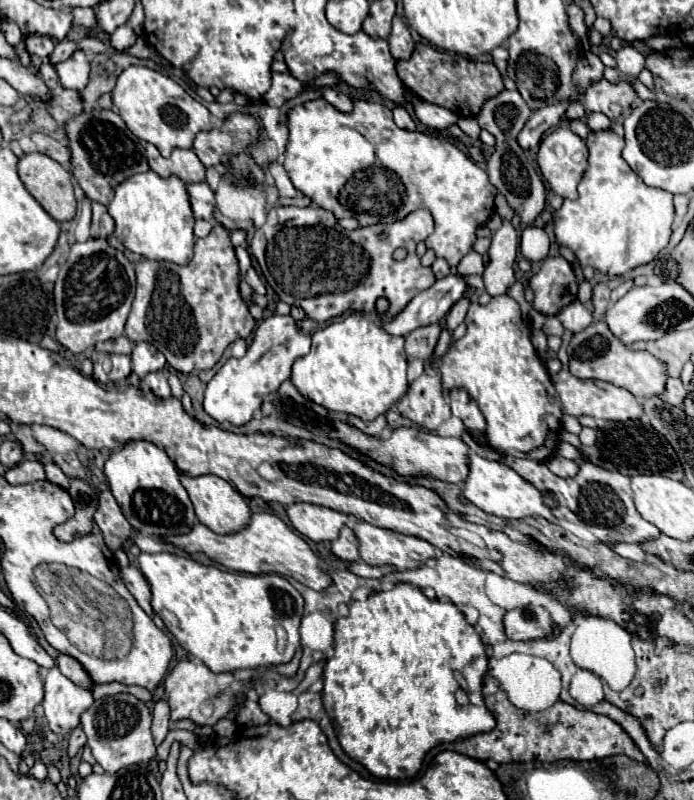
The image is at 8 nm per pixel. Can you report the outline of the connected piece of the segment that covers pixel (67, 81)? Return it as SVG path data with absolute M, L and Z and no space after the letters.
M76 51L70 59L62 61L60 65L54 65L60 85L64 89L84 89L88 83L88 71L90 71L90 63L88 57L84 55L84 51Z

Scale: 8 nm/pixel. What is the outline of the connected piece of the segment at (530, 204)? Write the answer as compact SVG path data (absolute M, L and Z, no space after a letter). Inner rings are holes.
M502 91L496 97L488 99L476 121L482 129L486 129L488 133L494 135L496 139L496 147L494 153L488 159L488 175L490 175L490 183L508 199L510 207L520 215L522 223L530 225L534 223L534 219L542 213L544 203L546 203L546 187L544 181L540 179L540 175L536 173L536 169L532 167L532 163L526 159L522 147L516 143L518 133L522 131L524 123L528 121L528 117L532 115L532 111L528 109L526 101L520 97L518 91ZM544 199L544 201L542 201Z

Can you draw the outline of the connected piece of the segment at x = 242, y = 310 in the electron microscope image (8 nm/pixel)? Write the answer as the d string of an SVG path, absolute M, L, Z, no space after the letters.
M214 225L210 235L196 241L194 257L188 265L176 265L170 261L148 261L142 259L136 265L136 299L132 303L130 317L126 321L126 337L132 343L154 343L168 361L168 365L184 375L202 369L212 369L222 357L224 349L236 339L246 339L252 335L256 325L248 307L244 305L238 291L238 263L234 255L234 247L230 243L228 231L222 225Z

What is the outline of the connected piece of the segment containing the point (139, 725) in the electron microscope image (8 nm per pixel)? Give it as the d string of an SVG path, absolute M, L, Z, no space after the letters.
M116 693L96 699L88 711L82 713L82 729L88 737L94 759L104 767L106 773L116 773L122 767L150 761L156 755L156 745L150 733L150 711L148 707L128 693Z

